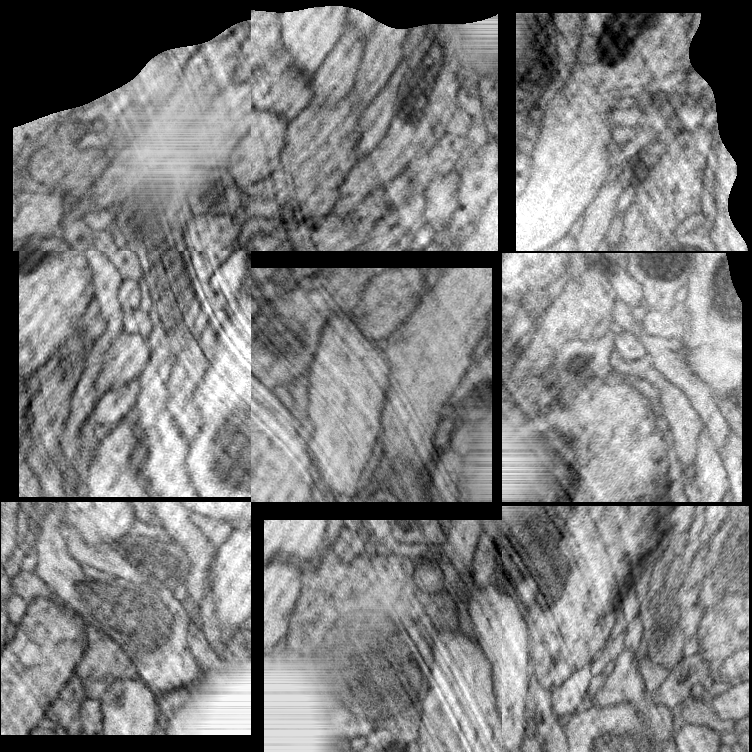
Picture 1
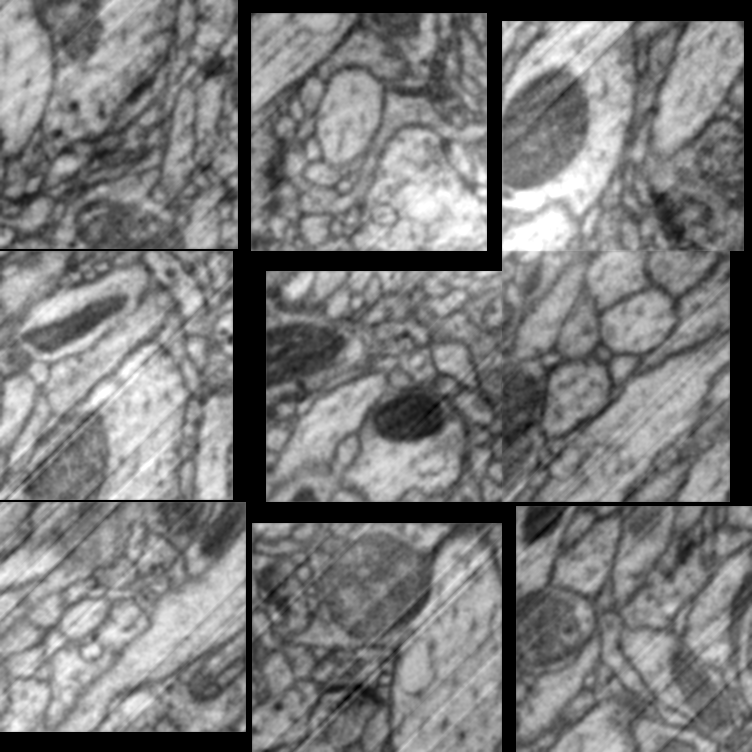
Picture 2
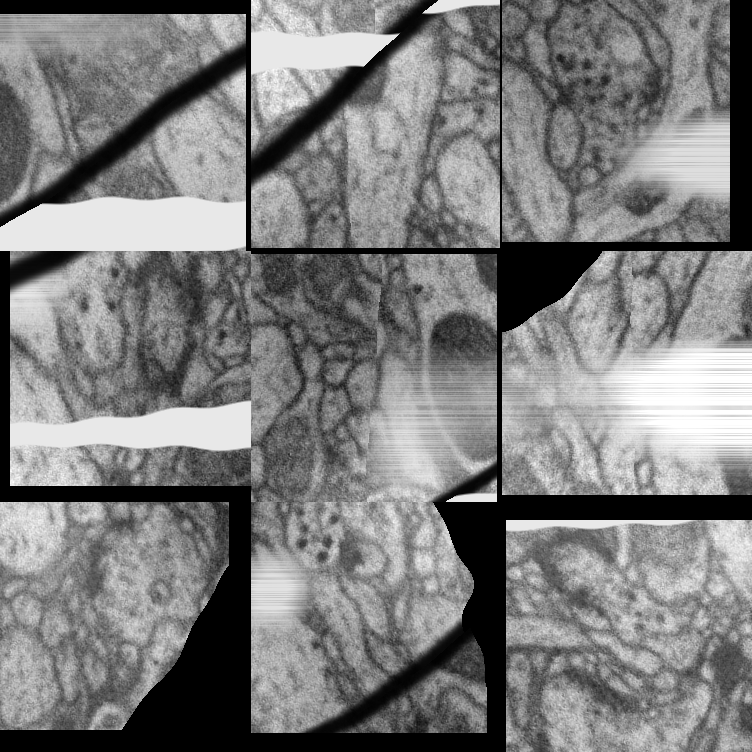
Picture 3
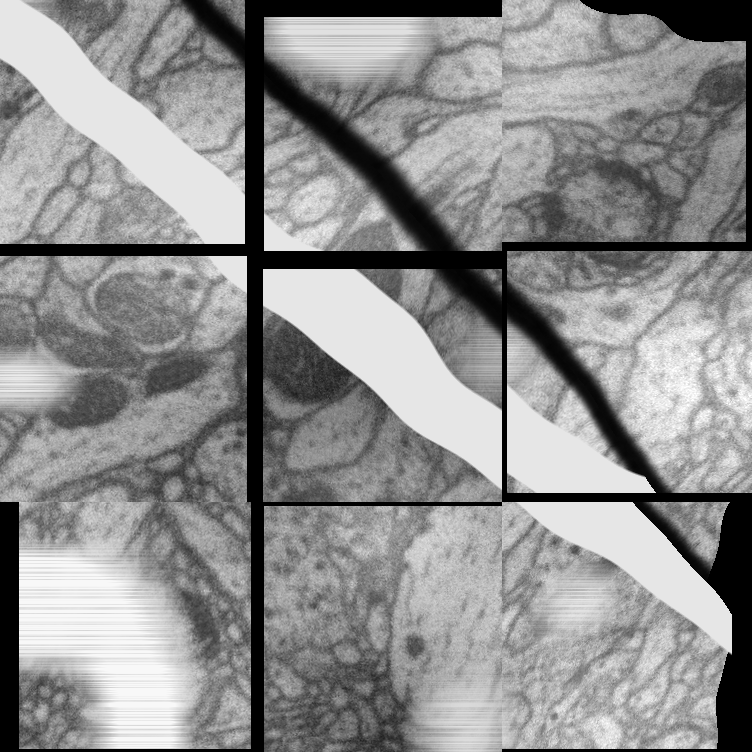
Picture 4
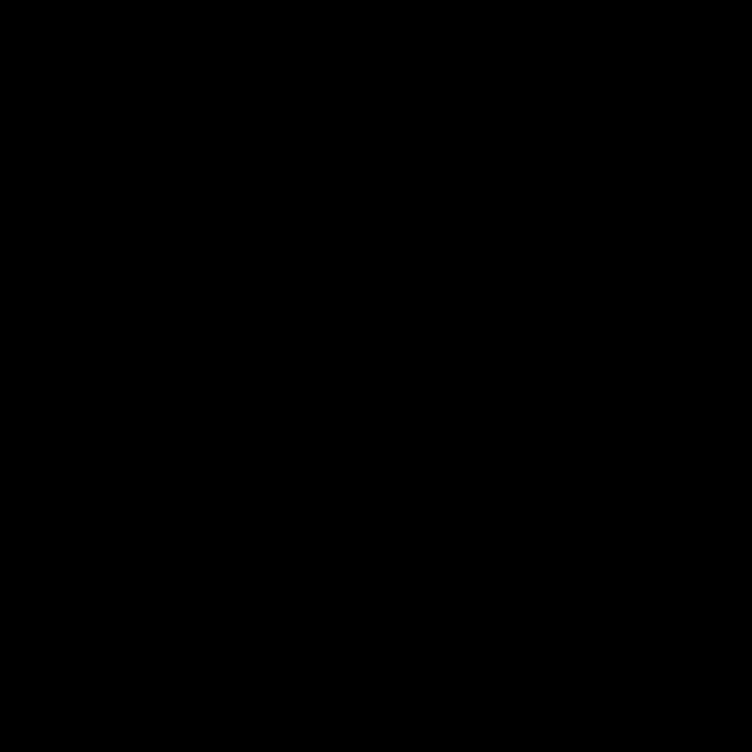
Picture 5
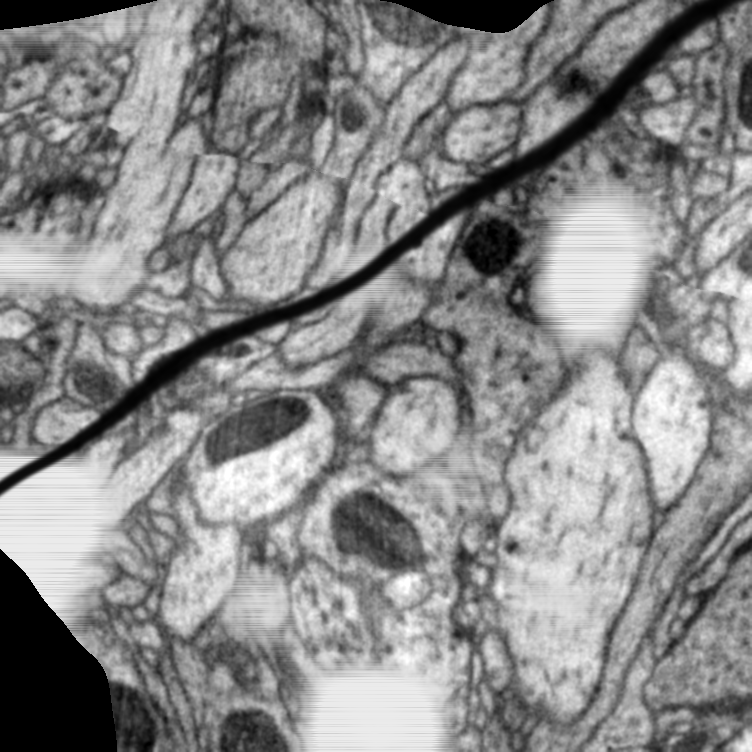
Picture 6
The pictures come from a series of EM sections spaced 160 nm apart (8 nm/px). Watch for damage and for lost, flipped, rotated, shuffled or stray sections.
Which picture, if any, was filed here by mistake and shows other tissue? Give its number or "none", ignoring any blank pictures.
none

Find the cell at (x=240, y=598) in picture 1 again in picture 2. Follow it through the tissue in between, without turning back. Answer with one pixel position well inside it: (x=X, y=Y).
(x=524, y=249)

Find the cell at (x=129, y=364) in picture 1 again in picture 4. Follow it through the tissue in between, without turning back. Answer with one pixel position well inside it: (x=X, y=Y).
(x=312, y=202)

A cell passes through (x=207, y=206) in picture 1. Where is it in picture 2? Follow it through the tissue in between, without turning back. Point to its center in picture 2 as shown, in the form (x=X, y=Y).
(x=580, y=333)

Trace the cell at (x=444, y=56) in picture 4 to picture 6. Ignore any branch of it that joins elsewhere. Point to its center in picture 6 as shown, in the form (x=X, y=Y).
(x=481, y=131)

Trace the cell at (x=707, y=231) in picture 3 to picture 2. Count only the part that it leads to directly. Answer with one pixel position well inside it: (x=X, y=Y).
(x=22, y=452)

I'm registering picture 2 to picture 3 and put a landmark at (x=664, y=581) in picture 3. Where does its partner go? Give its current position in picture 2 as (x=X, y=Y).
(x=346, y=616)

